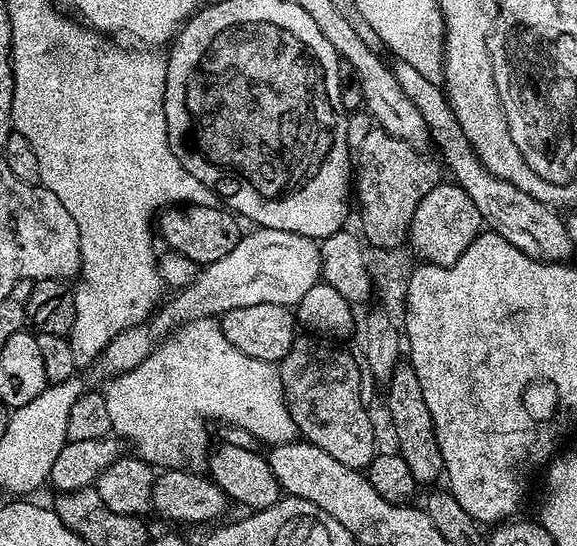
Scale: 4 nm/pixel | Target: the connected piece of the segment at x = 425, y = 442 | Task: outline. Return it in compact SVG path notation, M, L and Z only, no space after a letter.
M399 361L389 382L385 383L384 390L386 390L386 410L390 413L390 422L394 425L394 438L398 441L396 450L402 455L404 464L408 464L412 476L420 484L441 479L444 474L442 453L436 440L436 428L432 424L432 412L428 412L424 391L420 389L420 379L409 361Z

